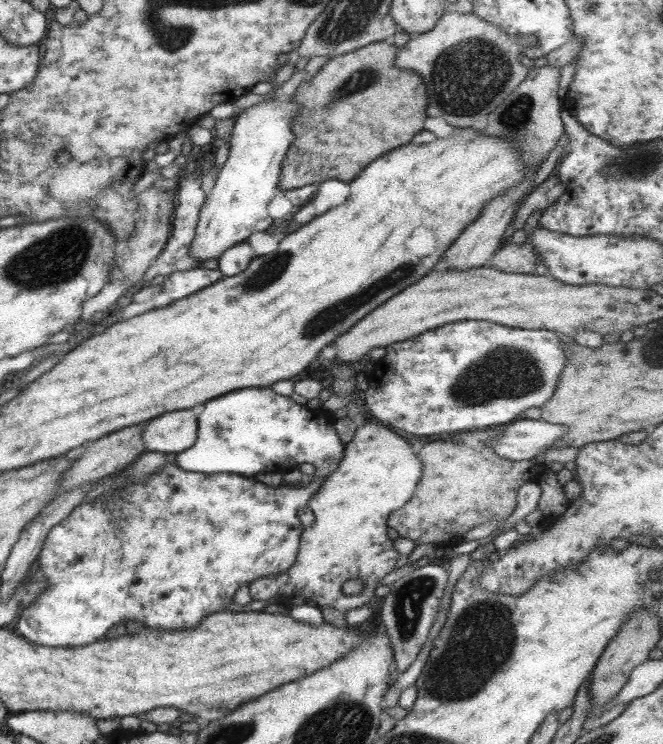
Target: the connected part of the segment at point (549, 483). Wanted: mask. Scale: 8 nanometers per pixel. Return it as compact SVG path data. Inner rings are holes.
M545 468L535 483L541 488L536 508L543 516L558 517L566 510L568 500L563 493L563 486L557 481L556 473Z

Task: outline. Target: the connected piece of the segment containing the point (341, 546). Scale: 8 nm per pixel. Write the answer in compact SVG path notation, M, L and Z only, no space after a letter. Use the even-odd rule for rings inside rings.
M376 420L356 427L353 438L344 446L344 455L339 461L339 466L325 477L321 486L307 501L307 507L315 519L311 526L302 530L297 558L293 566L287 572L267 578L267 582L265 578L251 582L251 599L273 600L273 602L265 602L268 604L268 609L274 609L278 603L287 604L287 606L303 604L320 611L332 607L341 614L361 607L365 603L372 603L369 604L372 612L378 612L381 600L374 595L373 590L378 586L377 582L381 578L393 571L399 558L399 554L394 550L393 542L387 537L386 522L389 513L401 508L415 492L417 481L421 477L419 476L421 462L417 458L416 449L417 446L413 448L409 441L396 434L395 430L391 430L390 427ZM349 578L363 580L363 590L357 596L341 595L341 585Z

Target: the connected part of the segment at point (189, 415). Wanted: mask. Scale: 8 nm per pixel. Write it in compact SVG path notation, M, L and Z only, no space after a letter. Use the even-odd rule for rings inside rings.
M191 410L165 412L153 420L143 430L144 450L151 452L183 452L195 442L197 418Z

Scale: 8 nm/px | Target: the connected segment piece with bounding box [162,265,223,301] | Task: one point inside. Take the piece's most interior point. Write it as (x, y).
(178, 284)

